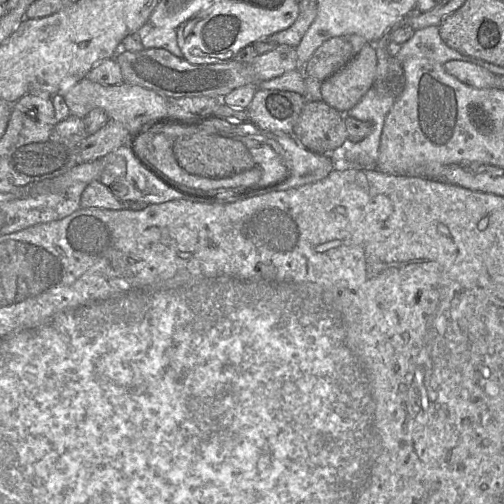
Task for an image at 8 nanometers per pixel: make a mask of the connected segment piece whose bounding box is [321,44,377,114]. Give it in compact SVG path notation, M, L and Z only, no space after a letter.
M366 44L344 67L322 81L322 99L345 114L373 87L377 70L374 44Z

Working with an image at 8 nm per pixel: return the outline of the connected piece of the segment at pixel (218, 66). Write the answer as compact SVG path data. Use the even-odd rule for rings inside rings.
M149 48L141 51L119 50L115 60L120 66L123 82L139 85L166 98L213 97L222 98L232 90L244 85L257 85L251 63L237 60L211 64L192 64L184 57L178 57L163 48Z

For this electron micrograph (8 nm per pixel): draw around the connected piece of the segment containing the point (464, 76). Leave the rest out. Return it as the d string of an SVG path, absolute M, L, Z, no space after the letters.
M449 61L444 64L445 70L462 83L477 88L497 88L499 87L499 78L488 69L469 62Z

